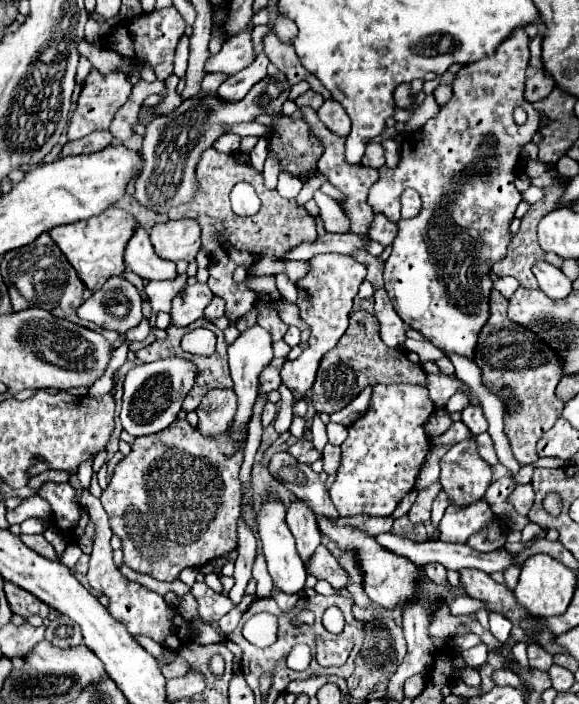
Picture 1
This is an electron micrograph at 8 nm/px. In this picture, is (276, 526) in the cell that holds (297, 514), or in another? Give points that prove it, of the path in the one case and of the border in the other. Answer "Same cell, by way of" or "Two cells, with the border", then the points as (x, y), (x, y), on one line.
Two cells, with the border (286, 509), (287, 526), (289, 527), (291, 534), (293, 534), (294, 536), (297, 552), (299, 553), (301, 560), (303, 560), (303, 562), (306, 565)

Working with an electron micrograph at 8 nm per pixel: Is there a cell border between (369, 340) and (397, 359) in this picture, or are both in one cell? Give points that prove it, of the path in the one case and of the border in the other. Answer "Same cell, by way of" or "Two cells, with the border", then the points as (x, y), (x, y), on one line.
Same cell, by way of (382, 354)

